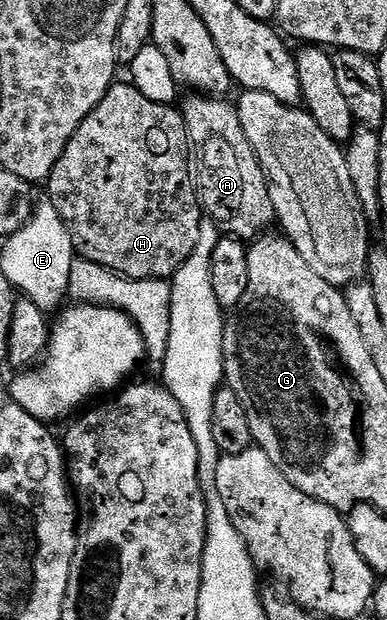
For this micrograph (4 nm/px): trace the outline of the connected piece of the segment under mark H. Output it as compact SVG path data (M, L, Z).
M116 81L111 84L111 88L101 97L101 101L81 121L77 133L65 145L65 153L57 161L53 173L47 178L45 184L46 194L49 196L52 205L61 213L61 221L65 221L65 229L69 229L69 237L75 246L76 256L80 259L88 259L97 265L101 265L107 271L114 275L122 275L124 279L165 279L170 280L171 276L181 269L181 265L193 253L197 246L197 233L199 232L199 223L205 217L204 212L199 205L199 196L193 182L193 159L189 154L189 140L187 137L187 126L183 120L182 110L176 109L169 103L158 103L149 101L136 88L127 81Z

